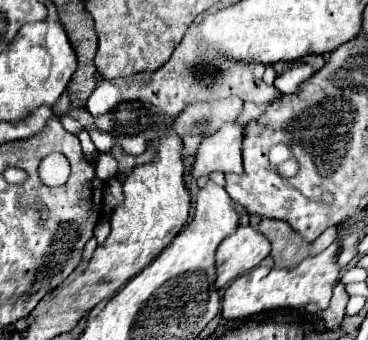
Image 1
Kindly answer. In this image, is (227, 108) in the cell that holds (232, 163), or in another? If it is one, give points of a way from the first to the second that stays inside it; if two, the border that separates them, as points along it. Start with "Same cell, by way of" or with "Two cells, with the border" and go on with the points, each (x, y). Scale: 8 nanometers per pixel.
Two cells, with the border (194, 155), (197, 152), (199, 143), (205, 137), (216, 133), (225, 123), (236, 120)

